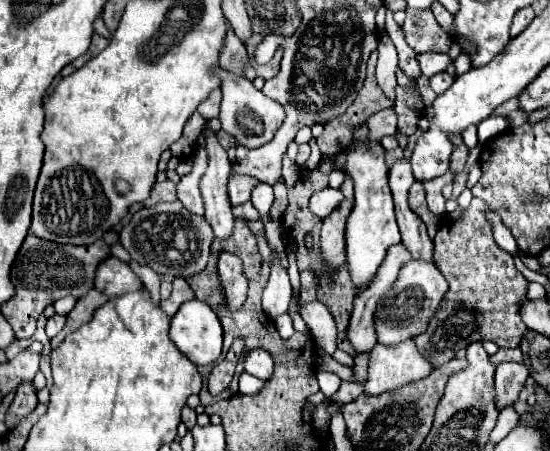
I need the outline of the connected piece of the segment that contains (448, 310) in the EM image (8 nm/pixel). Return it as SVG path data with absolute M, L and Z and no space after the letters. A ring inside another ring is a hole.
M472 198L466 210L458 208L442 218L434 238L434 264L448 280L450 290L432 316L428 330L414 338L418 350L432 366L446 364L472 342L490 340L498 348L518 348L524 332L528 332L528 326L520 318L520 308L528 298L528 280L514 266L514 258L494 242L486 212L492 212L492 208L484 200Z

